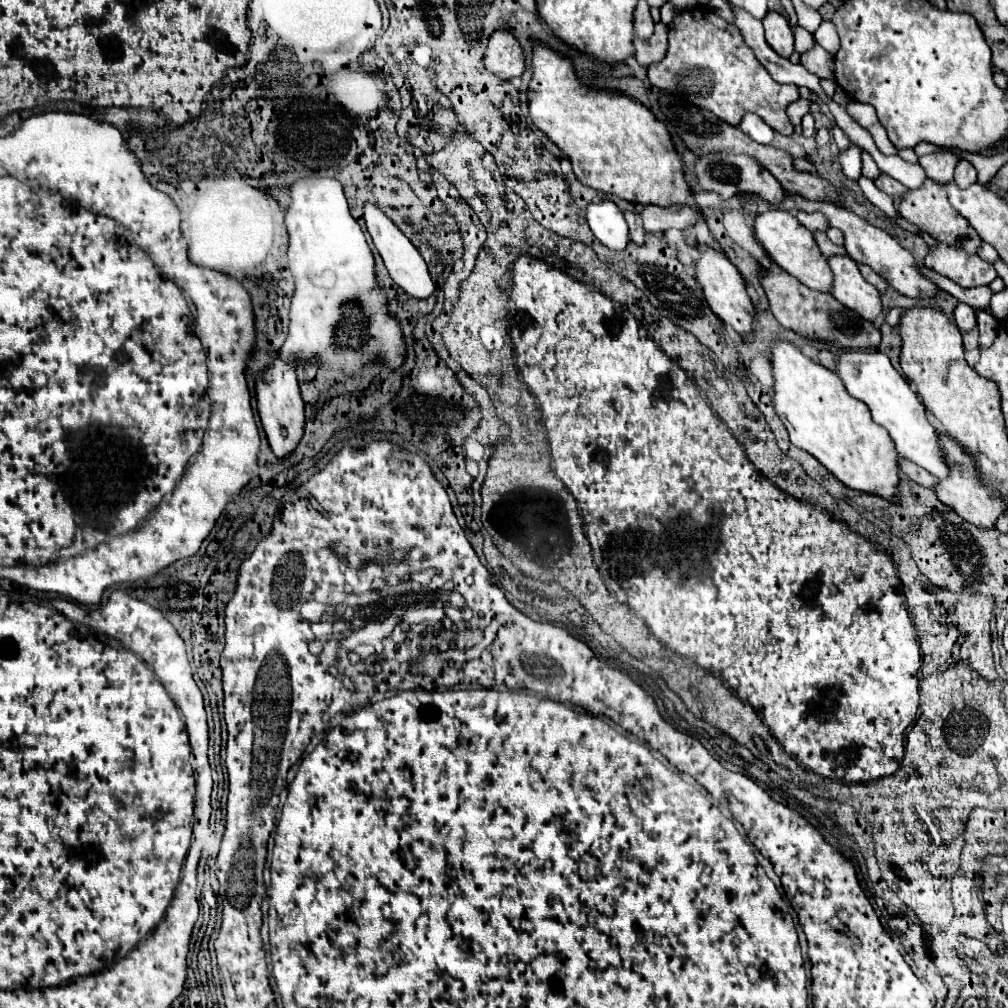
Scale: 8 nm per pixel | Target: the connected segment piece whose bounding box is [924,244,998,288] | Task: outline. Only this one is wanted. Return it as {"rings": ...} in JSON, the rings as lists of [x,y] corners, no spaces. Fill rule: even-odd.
{"rings":[[[938,244],[936,250],[930,250],[924,264],[962,288],[988,286],[998,276],[994,266],[984,262],[980,256],[966,254],[964,250],[946,244]]]}

